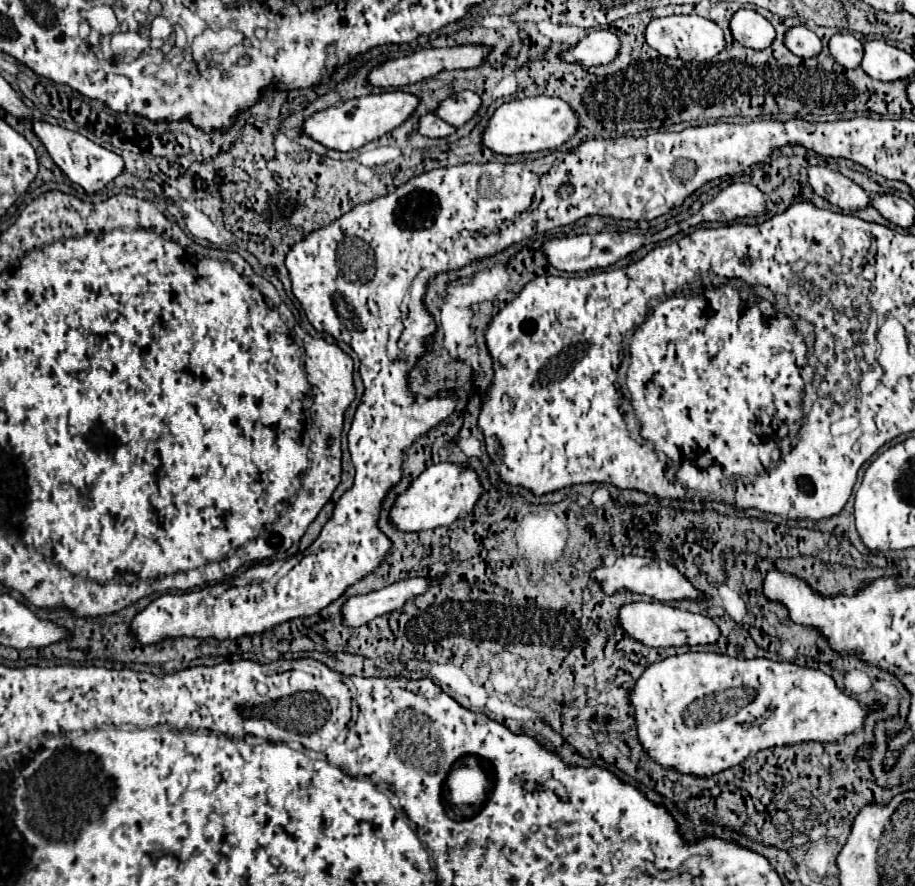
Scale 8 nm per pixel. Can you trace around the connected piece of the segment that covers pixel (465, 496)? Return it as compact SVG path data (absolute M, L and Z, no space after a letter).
M441 462L435 466L429 466L419 478L415 478L407 492L403 492L395 508L391 510L391 520L397 524L403 532L417 532L437 526L447 526L459 518L463 512L471 512L483 494L481 480L473 468L465 468L455 462Z

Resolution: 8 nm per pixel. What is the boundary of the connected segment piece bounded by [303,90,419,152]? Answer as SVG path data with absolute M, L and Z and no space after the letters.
M401 90L361 96L361 98L347 100L339 106L331 106L323 112L317 112L309 120L305 120L303 132L327 148L349 152L349 150L357 150L357 148L385 136L387 132L399 128L417 110L417 106L419 106L419 98L415 98L413 94L401 92Z

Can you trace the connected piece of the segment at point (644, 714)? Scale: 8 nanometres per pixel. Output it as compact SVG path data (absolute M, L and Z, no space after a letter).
M687 652L669 656L647 666L635 686L629 690L637 736L643 750L663 768L673 768L679 774L693 774L697 778L715 776L731 766L741 764L751 752L771 746L797 744L807 740L837 742L863 726L871 708L863 708L855 698L843 694L831 676L793 666L789 662L773 662L767 658L739 660L727 654Z

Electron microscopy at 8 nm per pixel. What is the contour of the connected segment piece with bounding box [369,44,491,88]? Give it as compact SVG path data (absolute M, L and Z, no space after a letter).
M467 44L467 46L453 46L453 48L431 48L431 50L419 50L411 56L389 60L381 66L377 66L369 74L369 82L373 86L405 86L405 84L415 84L421 82L423 78L431 78L443 70L469 70L475 66L483 64L483 58L489 54L489 46L479 46L479 44Z

